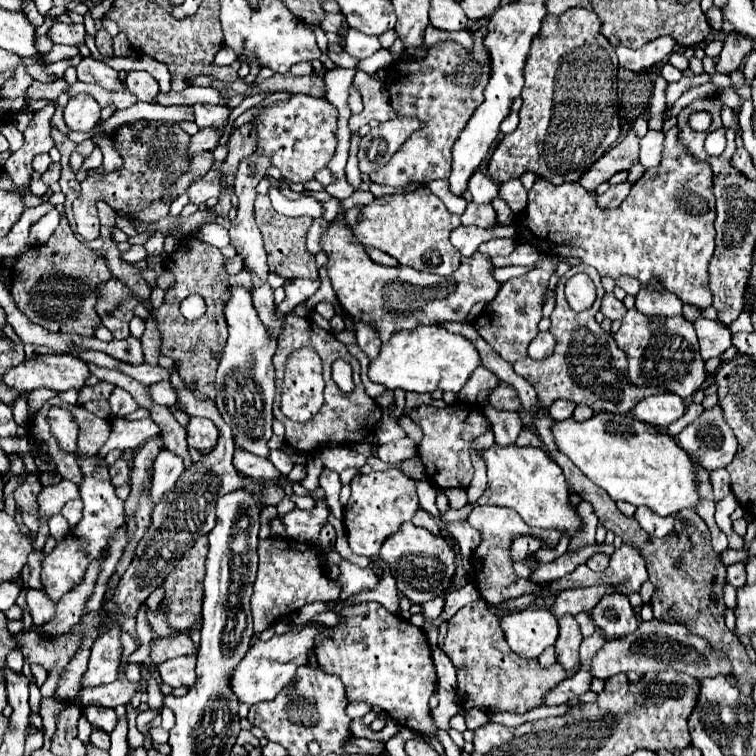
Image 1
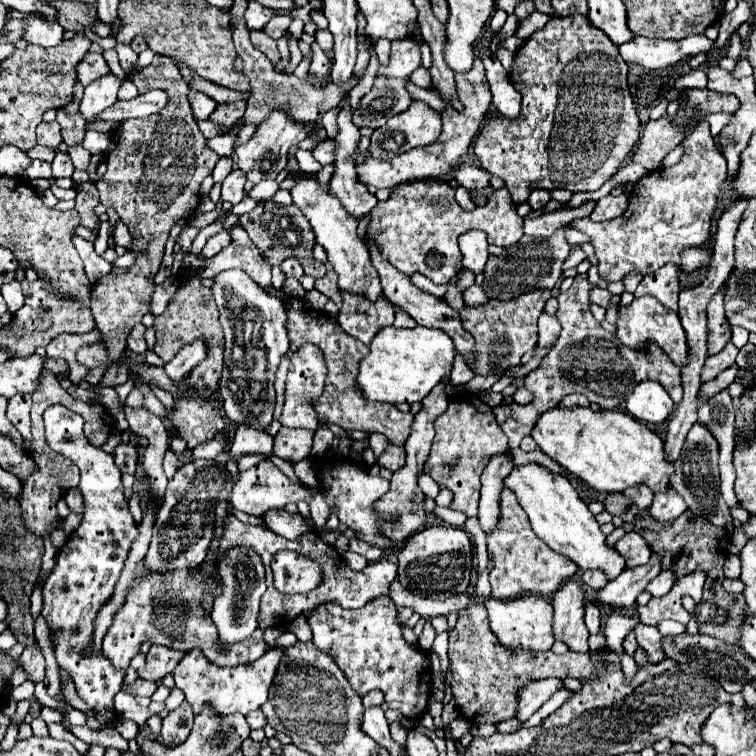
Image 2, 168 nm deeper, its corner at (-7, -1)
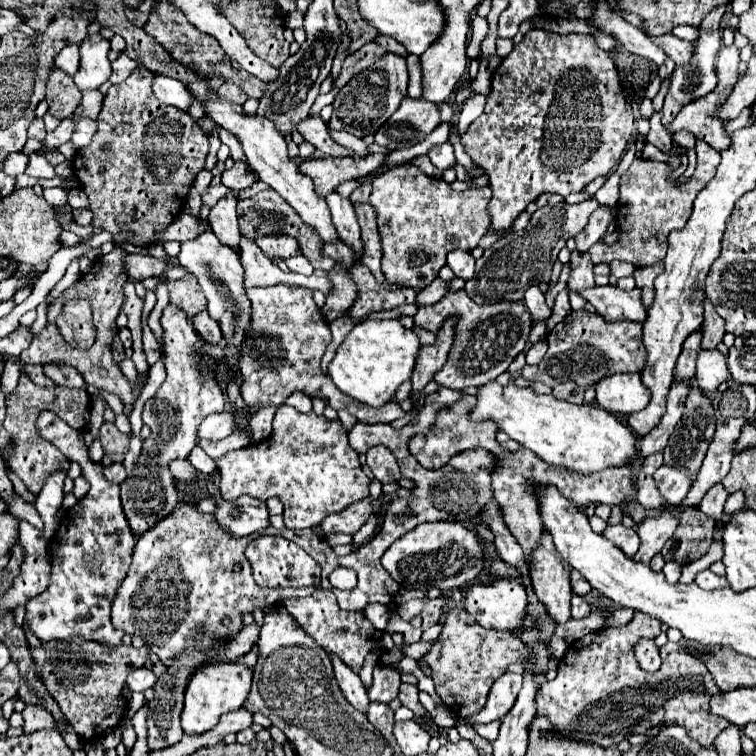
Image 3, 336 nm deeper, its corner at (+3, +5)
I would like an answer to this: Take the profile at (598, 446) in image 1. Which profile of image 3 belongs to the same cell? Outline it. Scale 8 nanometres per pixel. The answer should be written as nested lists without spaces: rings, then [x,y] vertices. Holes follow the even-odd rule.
[[[488,381],[482,385],[476,393],[476,405],[468,415],[474,423],[494,421],[498,431],[504,431],[550,465],[592,473],[626,465],[636,457],[636,435],[612,413],[592,405],[560,401],[554,395],[536,395],[530,387],[516,387],[514,383],[500,385],[498,381]]]

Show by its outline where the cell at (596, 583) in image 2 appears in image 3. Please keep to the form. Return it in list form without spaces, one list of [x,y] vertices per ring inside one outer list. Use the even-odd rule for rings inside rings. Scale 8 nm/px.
[[[576,569],[570,571],[570,583],[572,583],[572,591],[574,591],[576,595],[582,595],[582,597],[588,595],[590,589],[592,589],[590,583],[588,583],[588,581],[586,581],[586,579],[576,571]]]

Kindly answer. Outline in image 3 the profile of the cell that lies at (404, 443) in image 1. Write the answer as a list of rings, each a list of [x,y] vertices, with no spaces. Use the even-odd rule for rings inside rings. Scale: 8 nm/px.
[[[376,445],[366,453],[366,457],[368,457],[368,467],[372,469],[374,477],[380,483],[396,483],[402,477],[396,457],[390,453],[388,447]]]

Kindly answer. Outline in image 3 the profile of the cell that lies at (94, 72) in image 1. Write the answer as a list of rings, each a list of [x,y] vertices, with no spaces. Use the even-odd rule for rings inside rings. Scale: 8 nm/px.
[[[76,44],[66,45],[55,57],[55,65],[62,71],[74,76],[80,63],[79,46]]]

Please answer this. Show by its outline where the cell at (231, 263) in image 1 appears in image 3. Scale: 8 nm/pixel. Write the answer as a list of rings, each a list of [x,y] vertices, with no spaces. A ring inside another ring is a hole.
[[[228,193],[210,209],[210,215],[208,215],[210,229],[224,245],[230,245],[230,247],[238,247],[238,241],[240,241],[236,203],[238,199],[232,193]]]

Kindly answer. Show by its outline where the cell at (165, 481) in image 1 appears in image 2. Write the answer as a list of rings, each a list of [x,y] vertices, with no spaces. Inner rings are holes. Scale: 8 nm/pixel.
[[[220,433],[210,443],[202,443],[198,447],[194,447],[192,449],[192,459],[200,459],[200,457],[204,457],[204,459],[216,459],[222,453],[224,447],[226,447],[226,437]]]

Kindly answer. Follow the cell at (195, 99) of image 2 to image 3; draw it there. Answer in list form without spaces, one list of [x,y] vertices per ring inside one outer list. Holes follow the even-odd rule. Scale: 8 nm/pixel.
[[[156,75],[154,77],[154,95],[164,103],[164,105],[174,105],[178,109],[186,109],[194,97],[192,93],[186,89],[186,85],[182,85],[182,81],[172,79],[172,77],[164,77],[164,75]]]

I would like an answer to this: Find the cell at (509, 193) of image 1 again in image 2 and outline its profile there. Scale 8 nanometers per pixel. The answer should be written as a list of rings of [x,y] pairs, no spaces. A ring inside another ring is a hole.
[[[536,189],[536,191],[532,191],[532,195],[528,197],[528,203],[530,203],[530,207],[532,207],[534,211],[536,211],[536,209],[542,209],[548,201],[550,201],[550,195],[548,195],[546,189]]]

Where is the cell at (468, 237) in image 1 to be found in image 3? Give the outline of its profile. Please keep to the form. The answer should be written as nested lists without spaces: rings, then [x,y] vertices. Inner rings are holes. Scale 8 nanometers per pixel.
[[[450,251],[448,253],[448,267],[454,271],[456,277],[468,281],[470,277],[474,277],[474,259],[468,251]]]

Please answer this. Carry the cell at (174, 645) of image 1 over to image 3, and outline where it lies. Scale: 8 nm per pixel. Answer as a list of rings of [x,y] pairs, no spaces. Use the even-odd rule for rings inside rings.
[[[70,637],[64,641],[42,641],[40,647],[30,647],[30,651],[32,651],[34,671],[36,671],[38,679],[46,685],[48,693],[60,705],[60,711],[72,723],[76,735],[80,735],[84,741],[98,739],[104,731],[118,727],[118,723],[124,717],[124,711],[128,707],[128,701],[120,701],[120,689],[126,681],[126,675],[132,673],[132,669],[142,667],[144,661],[148,659],[146,647],[134,649],[132,645],[126,647],[124,643],[118,647],[110,647],[110,645],[104,645],[98,641],[88,641],[84,637]]]

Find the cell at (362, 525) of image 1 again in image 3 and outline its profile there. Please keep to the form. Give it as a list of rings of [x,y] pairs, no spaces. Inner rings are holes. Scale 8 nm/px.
[[[288,405],[278,407],[272,435],[266,441],[222,455],[216,461],[216,469],[220,473],[220,493],[226,501],[234,501],[240,495],[250,495],[258,501],[278,497],[284,503],[284,525],[288,529],[316,527],[326,515],[340,513],[350,503],[366,499],[370,485],[358,461],[358,453],[348,445],[348,431],[338,419],[328,421],[324,415],[316,415],[314,411],[300,413]]]

